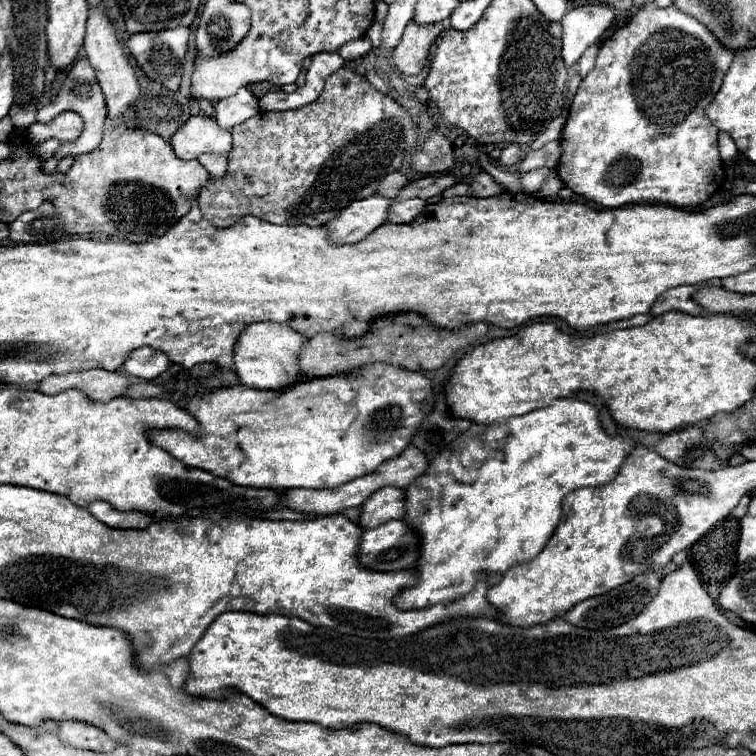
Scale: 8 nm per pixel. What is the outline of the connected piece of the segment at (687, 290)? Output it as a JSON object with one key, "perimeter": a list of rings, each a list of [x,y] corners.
{"perimeter":[[[694,285],[668,289],[668,291],[662,293],[662,297],[658,297],[658,301],[654,303],[652,315],[662,315],[662,313],[672,311],[672,309],[684,311],[684,313],[688,313],[688,315],[700,315],[700,313],[702,313],[702,307],[694,301],[694,293],[696,293],[698,289],[700,289],[700,287],[694,287]]]}

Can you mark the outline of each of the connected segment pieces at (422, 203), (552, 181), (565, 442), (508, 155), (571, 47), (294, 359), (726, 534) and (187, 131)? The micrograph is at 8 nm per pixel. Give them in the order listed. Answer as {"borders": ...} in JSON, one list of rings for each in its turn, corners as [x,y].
{"borders":[[[[414,197],[414,199],[406,199],[406,201],[396,201],[394,207],[390,209],[390,215],[386,221],[392,223],[410,223],[416,215],[422,213],[422,209],[428,205],[426,199]]],[[[550,175],[550,179],[544,183],[544,187],[538,193],[534,193],[534,195],[542,197],[542,199],[548,199],[548,201],[556,201],[560,187],[562,187],[562,181],[556,175]]],[[[558,399],[554,401],[552,405],[544,407],[544,409],[536,409],[532,413],[526,413],[526,415],[520,415],[520,417],[512,417],[510,421],[506,423],[500,423],[500,425],[472,425],[466,433],[458,435],[450,445],[446,445],[446,449],[442,449],[440,453],[436,453],[432,459],[430,459],[430,465],[428,469],[418,475],[406,489],[406,517],[404,521],[420,535],[420,541],[422,541],[422,553],[418,555],[418,567],[414,567],[414,571],[418,573],[414,585],[402,589],[400,593],[396,593],[394,597],[394,605],[402,611],[412,611],[412,609],[424,609],[424,607],[432,607],[432,605],[438,605],[438,603],[454,603],[458,599],[462,599],[466,593],[470,593],[478,581],[478,577],[482,573],[490,575],[490,573],[504,573],[520,563],[526,563],[526,561],[532,561],[534,555],[538,555],[548,539],[552,537],[560,517],[562,517],[562,499],[572,493],[574,489],[578,487],[598,487],[598,485],[604,485],[608,483],[620,469],[622,461],[628,457],[628,453],[636,447],[636,443],[628,437],[610,437],[604,433],[604,429],[600,427],[600,419],[598,419],[598,409],[590,403],[584,403],[580,399]]],[[[506,145],[506,147],[502,149],[502,155],[500,155],[500,165],[510,167],[510,165],[518,163],[520,159],[522,159],[520,147],[518,147],[518,145]]],[[[584,5],[572,9],[562,19],[562,59],[572,67],[582,53],[608,31],[614,9],[608,5]]],[[[262,321],[248,325],[234,349],[234,367],[236,375],[240,377],[240,383],[262,391],[282,393],[282,389],[288,389],[290,385],[296,385],[298,381],[306,379],[300,369],[300,351],[306,341],[308,337],[302,337],[298,331],[288,329],[288,325],[282,323]]],[[[726,517],[698,543],[694,543],[688,553],[688,561],[700,575],[700,581],[712,599],[718,597],[720,589],[734,575],[738,537],[738,519]]],[[[196,115],[176,131],[170,145],[176,155],[186,161],[198,159],[204,153],[228,155],[232,149],[232,133],[230,129],[218,127],[212,117]]]]}

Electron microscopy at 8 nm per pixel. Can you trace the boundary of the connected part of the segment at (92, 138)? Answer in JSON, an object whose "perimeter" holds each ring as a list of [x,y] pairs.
{"perimeter":[[[86,57],[78,59],[66,73],[66,79],[62,83],[62,89],[58,93],[58,97],[50,103],[50,105],[44,105],[38,109],[38,121],[50,121],[52,117],[56,117],[58,113],[62,111],[76,111],[82,119],[84,119],[84,133],[72,141],[72,143],[66,143],[66,147],[58,147],[58,151],[54,153],[56,159],[64,159],[68,155],[76,157],[76,155],[82,155],[82,153],[90,153],[94,151],[100,141],[102,141],[102,129],[104,129],[104,123],[106,123],[106,117],[108,117],[108,111],[106,111],[106,101],[104,101],[104,95],[102,95],[102,89],[98,85],[98,79],[96,79],[96,73],[90,65],[90,61],[86,61]]]}

